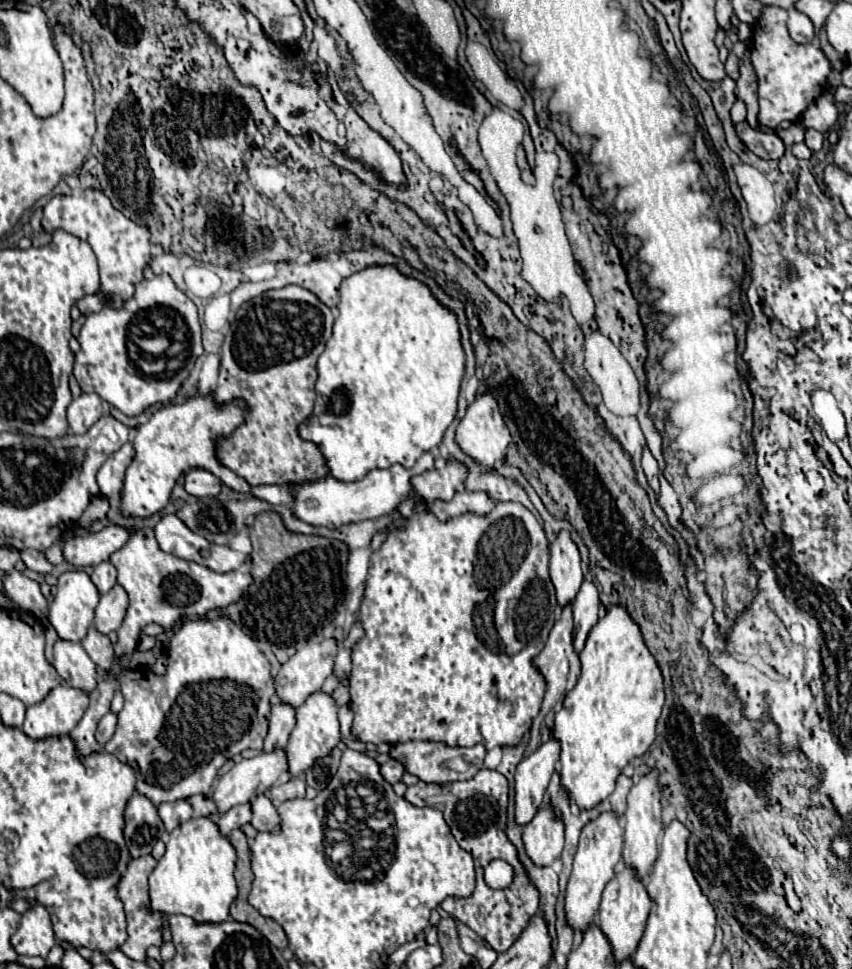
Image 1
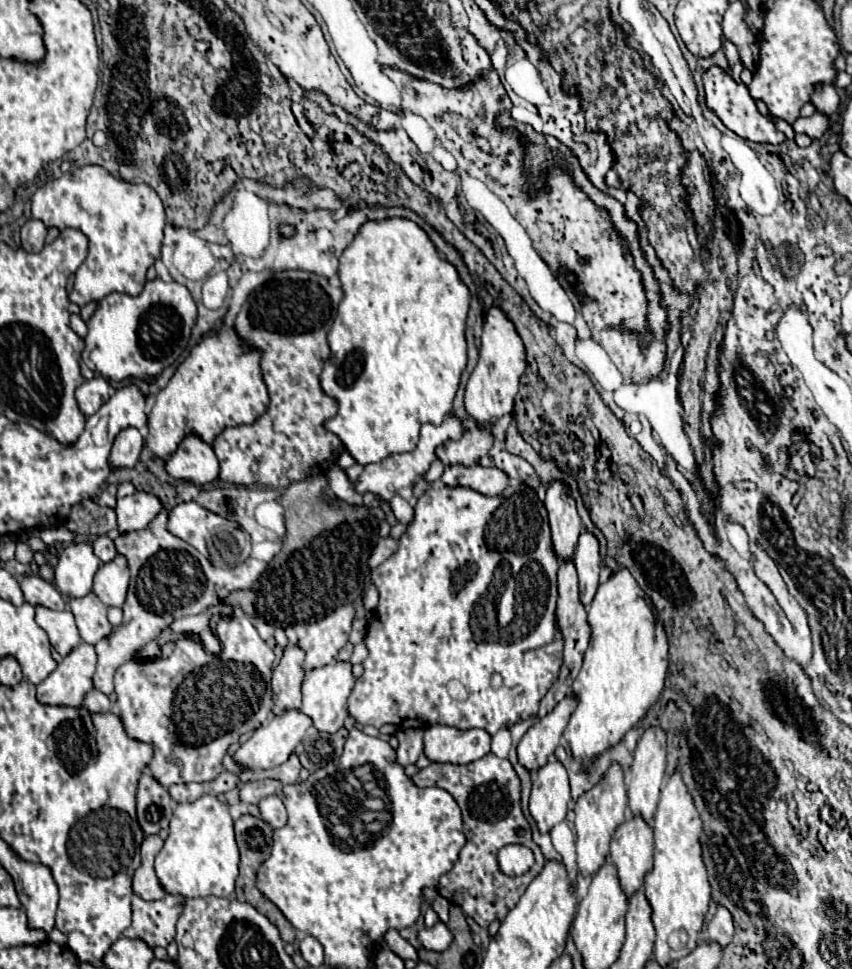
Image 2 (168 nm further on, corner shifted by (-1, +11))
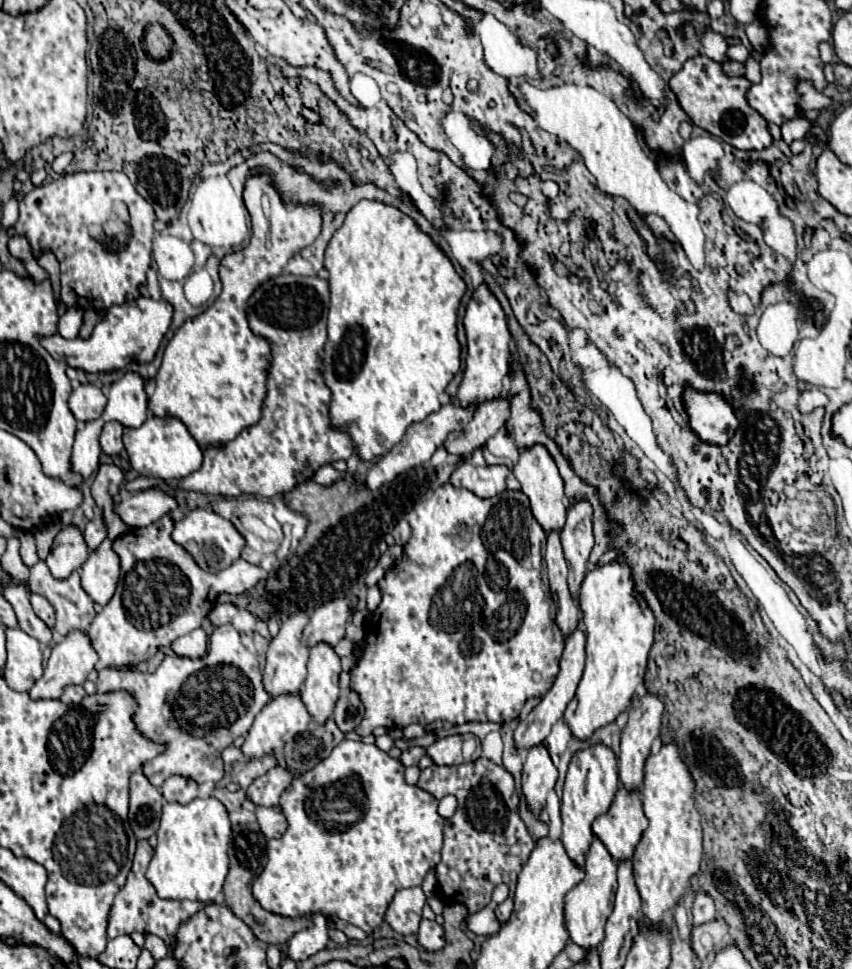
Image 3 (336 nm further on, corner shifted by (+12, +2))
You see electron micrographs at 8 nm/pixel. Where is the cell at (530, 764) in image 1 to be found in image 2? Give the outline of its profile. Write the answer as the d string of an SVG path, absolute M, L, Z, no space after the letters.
M565 695L565 699L561 699L551 713L547 713L543 719L539 719L527 729L521 743L517 745L521 765L535 773L547 763L547 759L555 753L575 707L577 699L573 695Z

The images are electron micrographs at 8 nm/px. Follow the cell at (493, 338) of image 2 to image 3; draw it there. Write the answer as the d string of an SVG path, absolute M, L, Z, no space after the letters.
M480 284L472 294L472 300L468 302L466 316L464 316L464 330L468 340L468 354L466 354L464 378L458 386L458 404L462 408L468 408L468 406L478 406L482 402L488 402L490 398L498 398L502 390L502 380L510 370L508 364L510 364L512 336L508 332L502 308L486 284Z

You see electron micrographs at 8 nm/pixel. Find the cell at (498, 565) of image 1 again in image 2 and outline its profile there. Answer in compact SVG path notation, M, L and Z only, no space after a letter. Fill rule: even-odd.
M435 481L435 485L423 493L415 505L415 519L405 531L405 535L399 539L399 549L383 561L377 569L371 573L371 581L379 589L379 607L375 609L373 627L369 625L365 645L369 649L369 657L363 661L363 675L357 679L353 693L349 697L349 715L357 719L361 725L373 725L381 727L385 723L399 725L399 729L425 729L429 725L449 725L457 729L473 729L481 727L495 735L503 727L511 727L515 721L527 719L537 715L539 701L543 691L549 691L549 687L557 681L559 667L563 663L563 637L557 637L557 621L555 621L555 605L557 605L557 559L553 555L553 543L551 543L551 531L549 531L549 519L545 505L539 501L537 493L529 485L509 485L501 495L487 497L481 495L469 487L449 487L441 481ZM465 563L475 563L477 569L469 577L465 577L463 585L455 585L453 579L457 571ZM499 673L503 677L501 689L491 687L491 675ZM451 679L459 679L467 689L467 701L455 701L451 699L447 691L447 683Z

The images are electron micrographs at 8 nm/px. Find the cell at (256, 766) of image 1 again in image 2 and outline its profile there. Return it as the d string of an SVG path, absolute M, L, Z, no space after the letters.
M285 709L281 715L271 715L269 721L265 721L259 729L255 729L253 737L239 747L235 759L243 763L243 767L247 769L271 769L283 765L311 725L313 725L311 717L301 713L299 709Z

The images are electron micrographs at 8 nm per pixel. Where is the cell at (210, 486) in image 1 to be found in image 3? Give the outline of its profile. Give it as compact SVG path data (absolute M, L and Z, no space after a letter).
M148 418L140 428L124 430L124 446L130 458L132 468L140 476L158 476L158 478L184 478L196 472L202 466L202 450L196 440L190 436L186 426L176 418Z

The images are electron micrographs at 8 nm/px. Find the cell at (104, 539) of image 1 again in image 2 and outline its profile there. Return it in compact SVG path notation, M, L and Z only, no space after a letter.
M139 491L135 495L117 499L119 533L129 533L129 531L147 527L161 509L163 509L163 503L155 493Z

